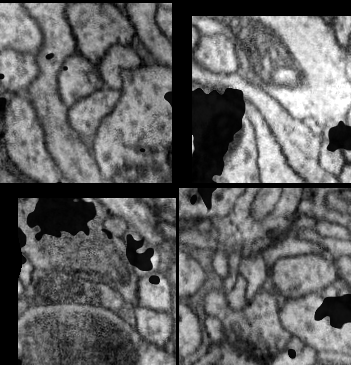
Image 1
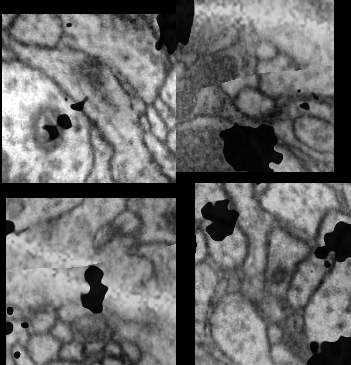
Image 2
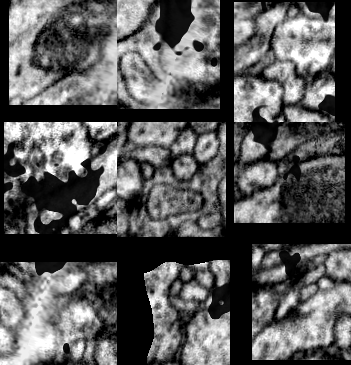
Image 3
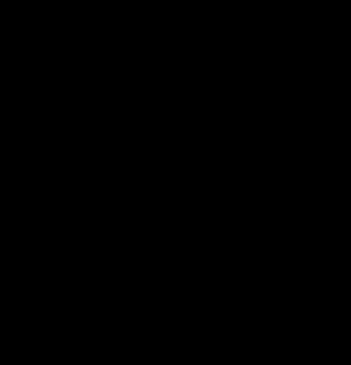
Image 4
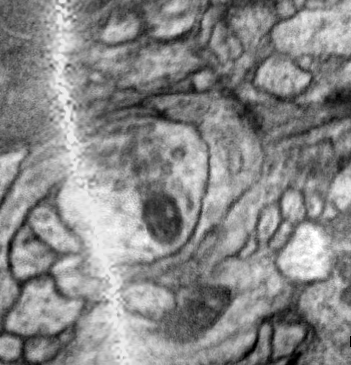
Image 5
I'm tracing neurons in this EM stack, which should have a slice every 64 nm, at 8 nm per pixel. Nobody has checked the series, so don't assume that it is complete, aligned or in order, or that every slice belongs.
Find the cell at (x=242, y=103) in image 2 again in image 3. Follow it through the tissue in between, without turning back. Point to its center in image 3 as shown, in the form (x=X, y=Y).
(x=264, y=174)

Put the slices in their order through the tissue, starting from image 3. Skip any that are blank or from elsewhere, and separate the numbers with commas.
3, 1, 5, 2

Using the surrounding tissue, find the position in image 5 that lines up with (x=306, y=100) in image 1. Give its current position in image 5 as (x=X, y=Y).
(x=236, y=275)

